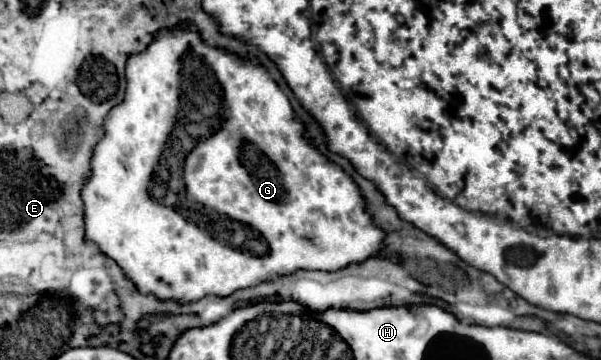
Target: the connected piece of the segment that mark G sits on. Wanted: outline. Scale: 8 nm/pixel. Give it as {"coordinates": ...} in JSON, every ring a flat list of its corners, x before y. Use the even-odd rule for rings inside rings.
{"coordinates":[[181,22,173,28,161,28,141,52,129,56,125,64,125,98,113,106,103,120,105,136,95,144,91,156,91,176,81,188,83,200,83,228,85,240,93,242,107,258,115,260,123,274,135,284,137,292,151,294,157,300,177,300,189,304,205,296,231,296,237,290,253,288,261,282,271,282,277,276,289,276,297,270,325,270,337,272,349,264,361,264,371,256,377,256,385,244,385,230,379,228,373,216,367,212,365,198,361,196,355,180,345,174,337,164,323,156,311,138,305,136,305,124,297,120,287,94,269,76,265,66,257,58,241,58,239,54,223,48,209,46,201,40,199,32,189,22]]}

